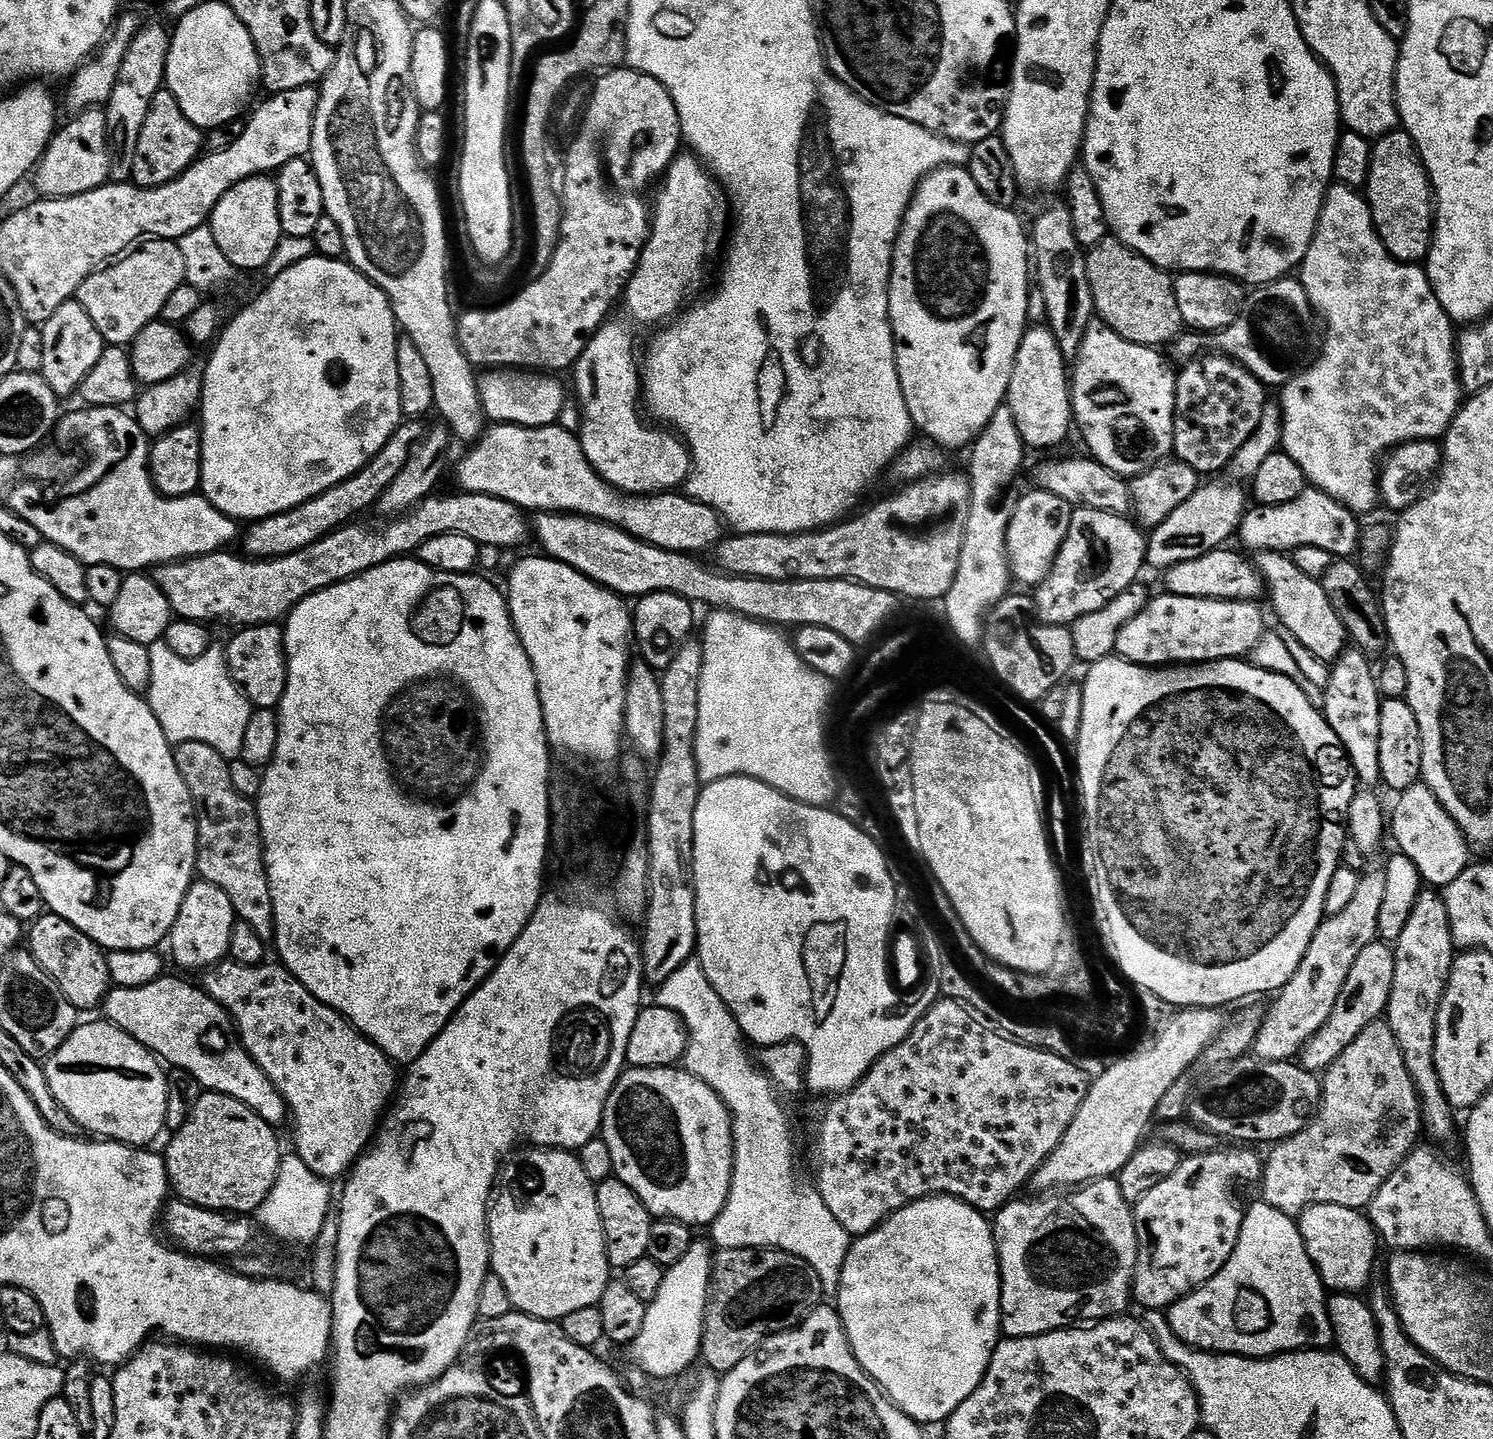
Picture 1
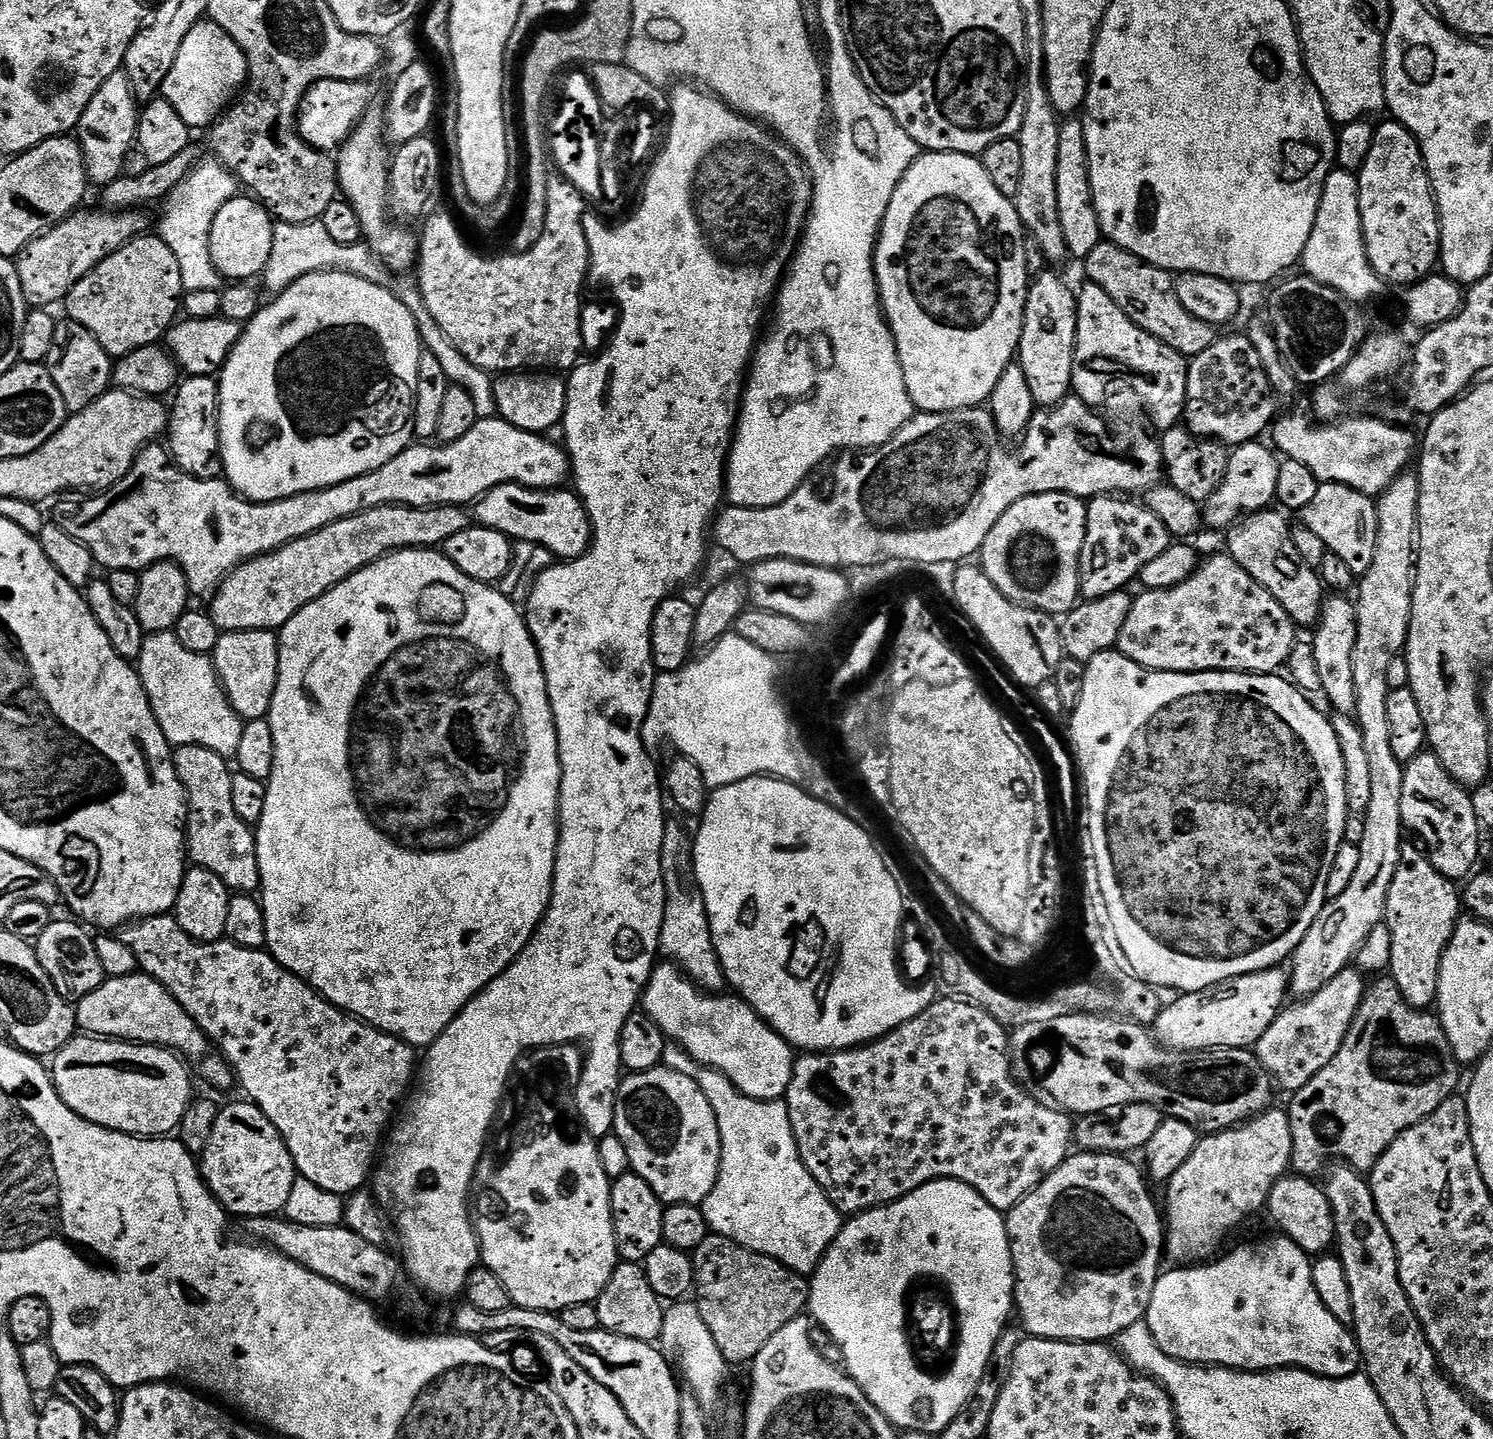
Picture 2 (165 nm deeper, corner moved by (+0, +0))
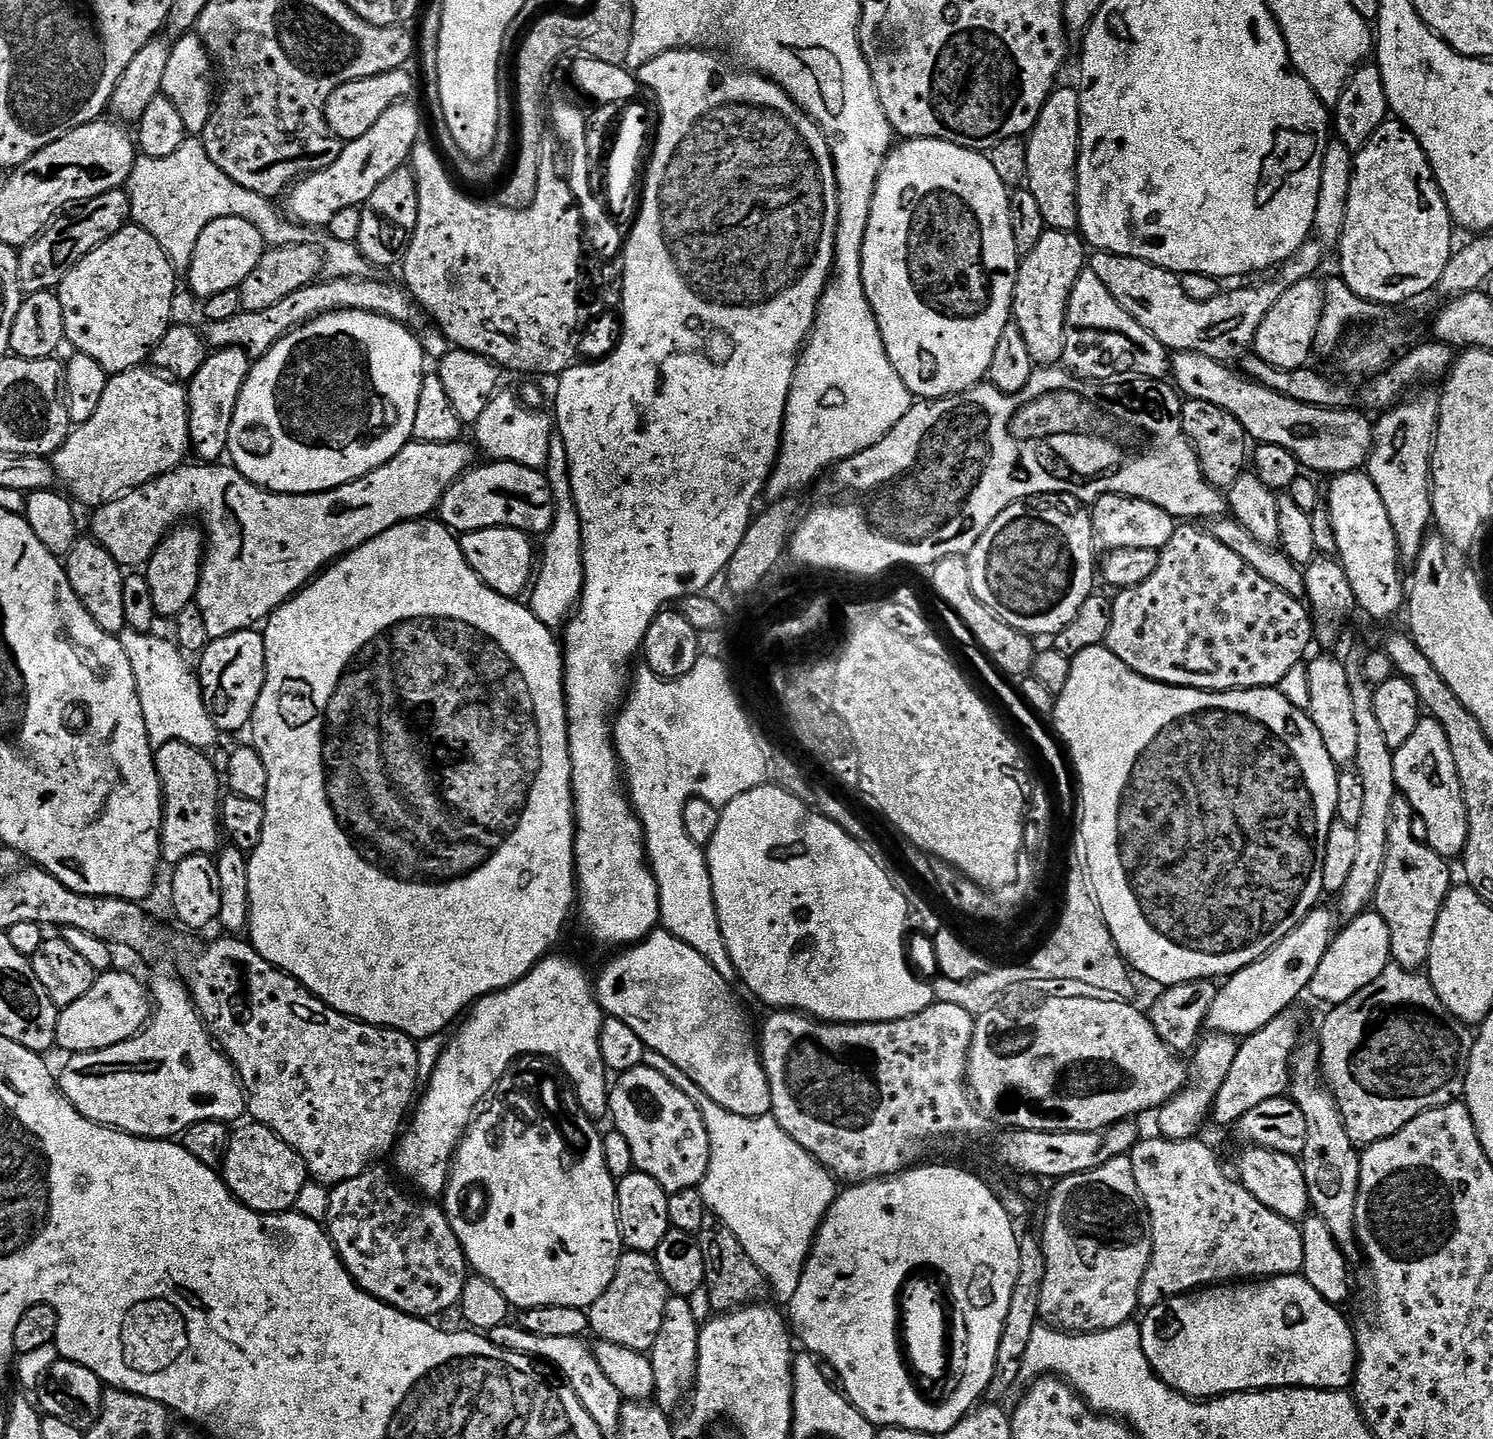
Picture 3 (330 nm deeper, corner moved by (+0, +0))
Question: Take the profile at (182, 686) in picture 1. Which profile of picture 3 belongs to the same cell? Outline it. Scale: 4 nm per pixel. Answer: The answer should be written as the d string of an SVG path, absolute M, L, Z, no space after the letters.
M125 628L118 639L126 658L130 658L130 670L134 670L134 682L138 698L142 702L142 718L146 718L146 734L153 749L166 746L166 742L186 742L195 748L212 750L217 747L216 739L222 734L214 726L204 705L200 689L200 677L187 664L185 653L171 639L163 640L152 632L136 632Z

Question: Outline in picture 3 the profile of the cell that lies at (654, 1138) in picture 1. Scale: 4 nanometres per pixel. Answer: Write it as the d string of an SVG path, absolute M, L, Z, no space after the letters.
M647 1066L619 1073L617 1080L620 1081L617 1084L615 1081L610 1088L610 1120L616 1123L615 1131L630 1142L635 1171L650 1174L669 1194L699 1188L714 1164L710 1154L714 1140L704 1125L700 1106L686 1098L658 1070Z

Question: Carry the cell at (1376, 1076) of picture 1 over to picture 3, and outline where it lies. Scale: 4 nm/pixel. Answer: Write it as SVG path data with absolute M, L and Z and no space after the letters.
M1391 962L1378 978L1358 990L1346 1002L1335 1005L1320 1028L1320 1075L1336 1099L1344 1119L1346 1134L1357 1146L1382 1142L1402 1126L1414 1122L1418 1114L1455 1104L1463 1097L1474 1032L1449 1014L1427 975Z

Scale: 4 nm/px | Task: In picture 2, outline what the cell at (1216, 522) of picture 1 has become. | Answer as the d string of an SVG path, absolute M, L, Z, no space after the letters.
M1253 442L1231 449L1226 466L1226 478L1222 478L1218 490L1202 508L1202 520L1207 527L1209 524L1212 528L1227 530L1244 517L1265 511L1275 501L1281 461L1277 453L1267 443L1265 444Z

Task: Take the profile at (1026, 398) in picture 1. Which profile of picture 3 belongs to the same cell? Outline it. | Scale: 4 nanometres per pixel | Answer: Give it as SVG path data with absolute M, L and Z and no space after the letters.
M1045 230L1034 250L1022 257L1016 275L1012 318L1026 340L1036 366L1056 366L1064 359L1066 310L1074 282L1086 270L1086 244L1076 232Z

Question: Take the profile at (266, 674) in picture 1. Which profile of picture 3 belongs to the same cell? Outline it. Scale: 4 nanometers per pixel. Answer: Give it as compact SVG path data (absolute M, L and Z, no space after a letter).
M247 628L226 638L209 640L203 652L199 653L200 689L204 695L204 705L221 734L240 732L252 723L254 706L262 694L266 682L266 646L259 631Z

